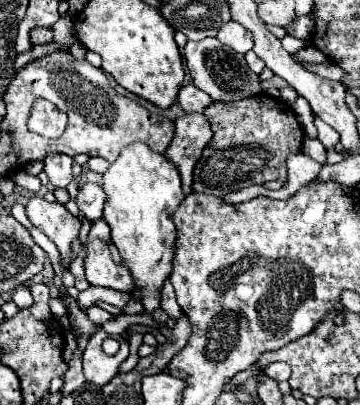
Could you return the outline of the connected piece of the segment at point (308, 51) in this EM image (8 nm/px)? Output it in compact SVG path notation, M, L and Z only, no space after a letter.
M315 47L302 49L296 53L293 53L292 57L294 58L294 60L305 60L306 62L314 64L322 63L327 60L327 57Z

